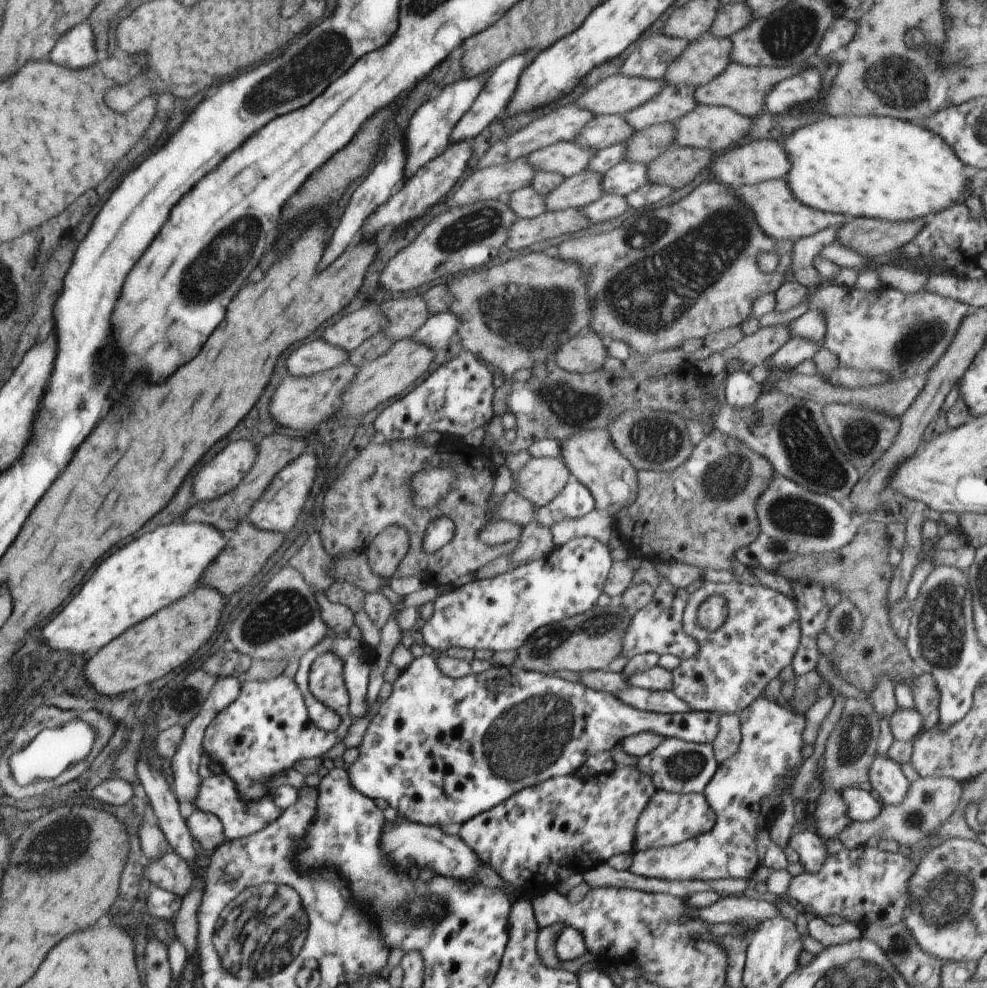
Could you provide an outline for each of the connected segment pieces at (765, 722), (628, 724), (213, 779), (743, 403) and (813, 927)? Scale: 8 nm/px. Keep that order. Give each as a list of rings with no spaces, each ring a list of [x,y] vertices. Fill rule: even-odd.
[[[765,695],[758,697],[755,701],[752,701],[752,704],[748,705],[738,715],[741,722],[741,743],[739,749],[736,751],[736,754],[733,754],[730,756],[730,758],[724,760],[722,765],[717,765],[718,770],[716,770],[714,776],[710,779],[710,782],[708,782],[703,792],[708,806],[710,806],[710,809],[715,812],[714,826],[709,831],[705,831],[702,834],[696,835],[694,838],[686,839],[684,842],[667,847],[654,847],[653,849],[646,849],[640,851],[638,854],[634,854],[632,864],[629,867],[630,872],[643,877],[659,878],[669,881],[715,881],[727,878],[747,879],[751,878],[751,876],[755,873],[755,870],[760,865],[759,856],[757,855],[757,839],[759,838],[759,828],[770,828],[771,823],[774,821],[780,809],[781,796],[784,794],[784,791],[788,790],[791,786],[791,773],[797,771],[797,774],[798,769],[805,761],[804,756],[802,756],[802,747],[804,746],[804,742],[802,741],[802,732],[804,732],[805,716],[797,713],[796,711],[792,711],[789,706],[786,703],[783,703],[781,700],[768,700]]]
[[[423,655],[415,659],[407,669],[402,670],[392,686],[391,696],[383,701],[378,714],[375,715],[373,720],[370,720],[363,740],[358,747],[358,759],[347,771],[349,781],[352,783],[353,788],[364,796],[374,800],[376,798],[386,800],[389,806],[396,810],[398,816],[421,825],[439,827],[445,824],[462,824],[464,821],[474,818],[477,814],[486,812],[493,806],[499,805],[500,802],[504,802],[520,789],[540,784],[540,782],[552,777],[574,774],[582,768],[589,756],[610,751],[614,746],[619,745],[624,738],[641,732],[653,732],[663,737],[674,737],[689,743],[712,745],[719,731],[719,718],[721,717],[718,713],[706,711],[686,711],[672,714],[641,711],[623,703],[615,697],[615,694],[595,691],[578,682],[547,676],[538,671],[527,671],[515,665],[508,667],[492,666],[483,673],[475,674],[471,672],[465,677],[453,679],[441,673],[435,659],[430,655]]]
[[[224,772],[202,778],[199,784],[199,793],[195,801],[196,808],[215,814],[220,819],[226,841],[250,836],[274,822],[283,813],[283,810],[274,803],[274,796],[270,792],[254,803],[244,803],[239,796],[234,781]]]
[[[740,365],[730,368],[726,378],[725,398],[728,405],[738,411],[748,409],[762,393],[762,384],[756,383],[750,376],[750,367]]]
[[[809,917],[809,936],[821,942],[825,947],[843,945],[863,936],[857,925],[845,922],[834,926],[828,924],[822,917]]]

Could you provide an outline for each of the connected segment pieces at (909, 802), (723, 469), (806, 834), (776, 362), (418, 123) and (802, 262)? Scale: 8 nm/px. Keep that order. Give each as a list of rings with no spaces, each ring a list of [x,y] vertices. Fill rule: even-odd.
[[[919,777],[918,780],[911,782],[908,792],[904,795],[904,800],[900,804],[884,805],[876,818],[869,821],[852,821],[839,835],[839,840],[846,849],[855,849],[856,847],[866,846],[866,841],[872,836],[884,840],[894,840],[899,846],[912,846],[912,844],[925,844],[929,841],[933,832],[943,823],[948,822],[953,812],[957,809],[963,793],[961,781],[952,777]]]
[[[714,427],[708,429],[708,436],[692,449],[691,457],[671,473],[661,471],[637,471],[639,493],[636,500],[616,514],[614,525],[631,556],[652,561],[677,562],[714,568],[717,571],[731,571],[735,552],[746,546],[757,535],[759,524],[755,504],[758,496],[766,490],[771,481],[773,467],[761,454],[744,446],[737,438],[720,434]]]
[[[800,830],[790,838],[789,846],[799,854],[804,872],[816,873],[821,869],[829,855],[824,843],[823,838],[811,830]]]
[[[792,337],[770,357],[769,366],[772,369],[785,368],[791,373],[798,364],[812,359],[816,352],[817,348],[812,341]]]
[[[482,74],[471,79],[462,78],[446,86],[436,98],[426,102],[422,108],[418,108],[418,112],[412,116],[412,120],[406,128],[406,138],[404,138],[404,146],[408,148],[406,150],[406,154],[408,154],[406,156],[406,168],[404,168],[406,178],[410,178],[416,170],[420,170],[425,164],[440,156],[451,144],[449,140],[454,126],[479,96],[487,75]]]
[[[838,227],[824,229],[794,242],[791,269],[785,276],[786,282],[796,281],[806,288],[816,287],[821,282],[822,277],[812,262],[825,246],[836,242],[838,229]]]

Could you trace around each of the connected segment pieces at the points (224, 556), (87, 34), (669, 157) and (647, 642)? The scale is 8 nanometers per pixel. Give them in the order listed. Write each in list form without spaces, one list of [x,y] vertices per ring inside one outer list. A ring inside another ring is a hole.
[[[242,520],[236,530],[229,534],[227,548],[211,562],[210,568],[203,574],[201,585],[216,587],[216,590],[226,596],[238,592],[244,584],[248,584],[258,572],[261,572],[270,556],[282,546],[284,538],[284,533],[258,529],[249,520]]]
[[[86,20],[71,28],[51,50],[50,60],[60,62],[60,66],[91,68],[96,62],[95,34],[92,34],[92,29],[86,24]]]
[[[674,146],[646,165],[649,182],[669,186],[674,191],[684,188],[684,186],[694,181],[700,170],[706,164],[708,165],[715,156],[716,154],[712,149]]]
[[[669,581],[660,583],[655,588],[653,599],[643,606],[631,618],[624,640],[621,655],[632,658],[644,653],[658,653],[674,655],[684,659],[691,659],[699,653],[700,645],[694,637],[689,637],[683,629],[683,612],[685,611],[689,594],[685,588],[679,588]]]

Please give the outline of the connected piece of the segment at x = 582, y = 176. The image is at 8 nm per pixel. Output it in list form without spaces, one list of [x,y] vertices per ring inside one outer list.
[[[590,169],[571,177],[565,177],[564,182],[545,197],[548,211],[560,209],[582,209],[602,198],[605,192],[602,186],[602,173]]]

